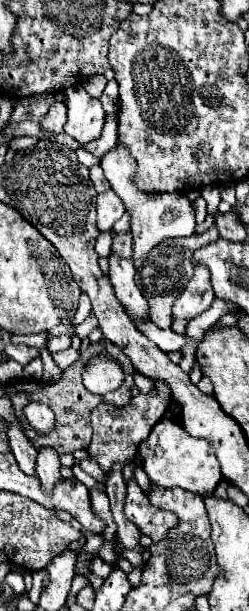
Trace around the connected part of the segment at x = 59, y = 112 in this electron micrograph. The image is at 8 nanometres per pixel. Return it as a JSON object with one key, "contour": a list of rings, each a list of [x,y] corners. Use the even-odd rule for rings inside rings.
{"contour":[[[56,102],[54,106],[50,106],[48,114],[42,118],[40,128],[46,130],[48,134],[62,134],[64,132],[62,130],[64,122],[66,122],[66,106],[60,104],[60,102]]]}

